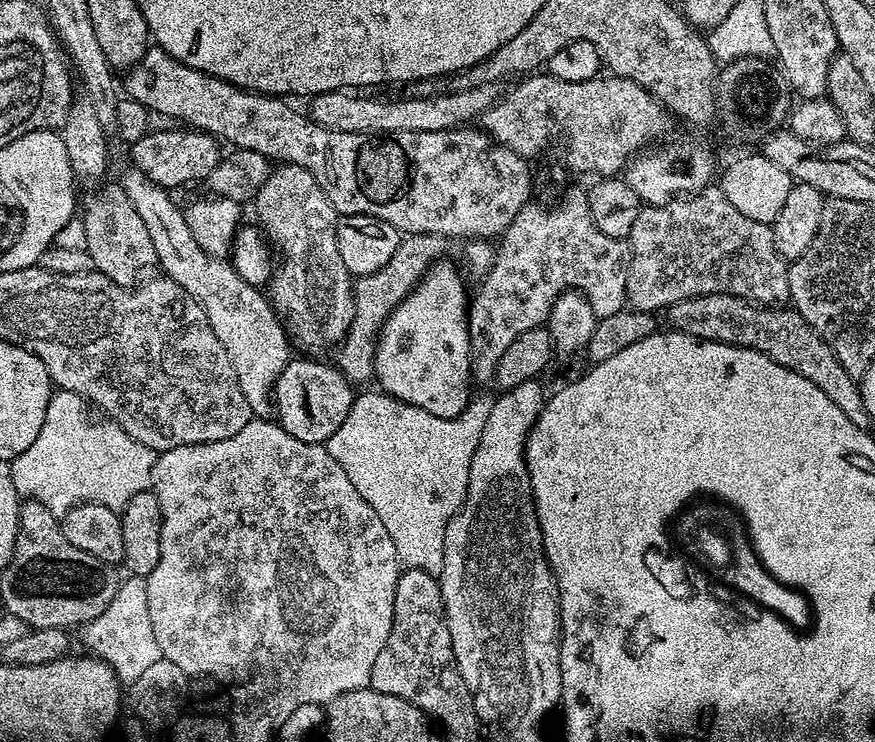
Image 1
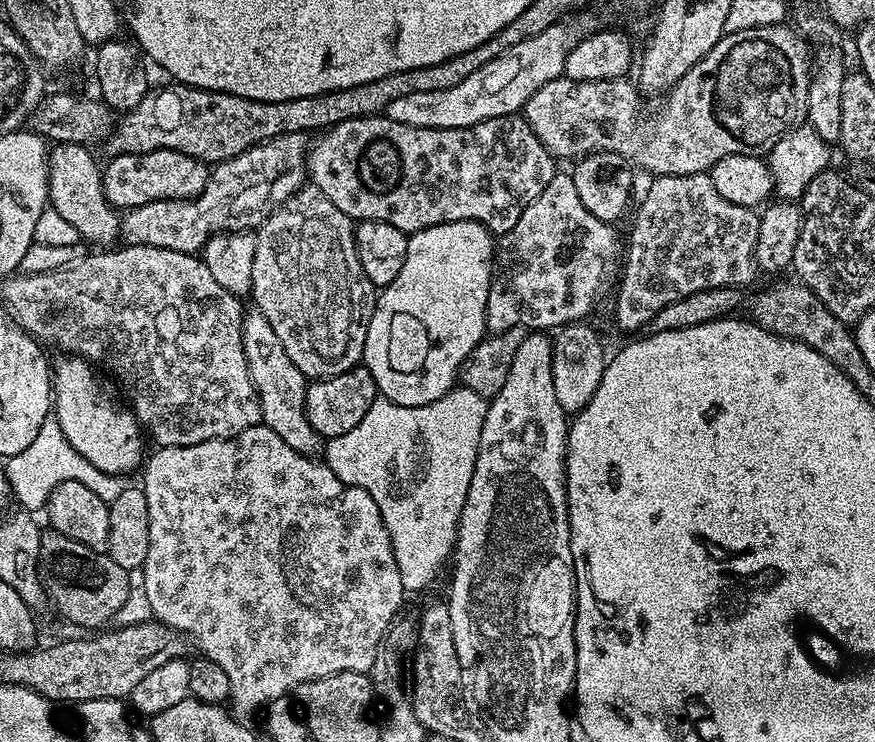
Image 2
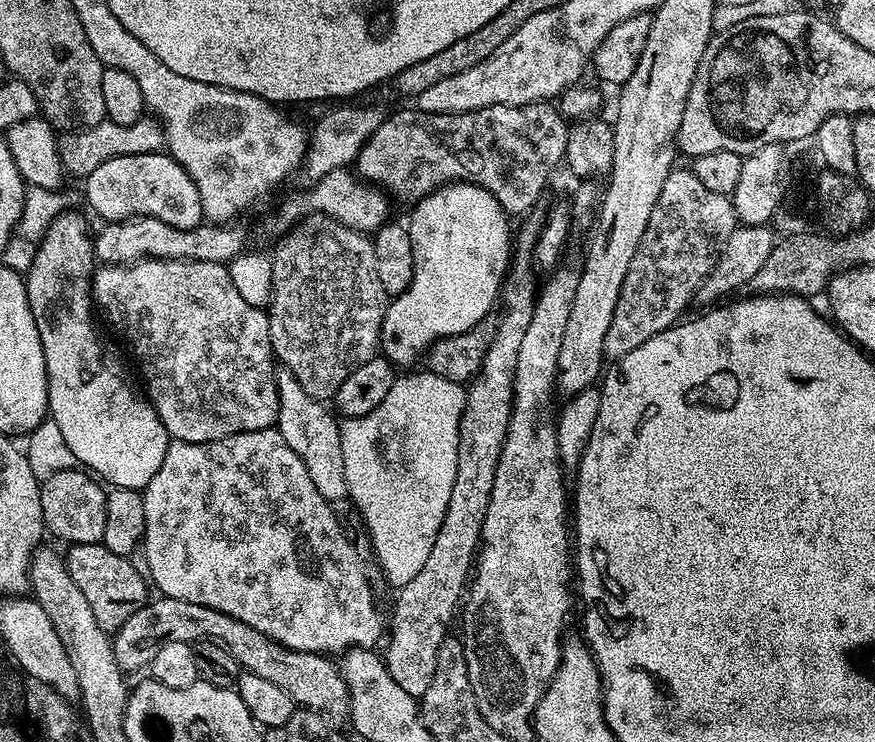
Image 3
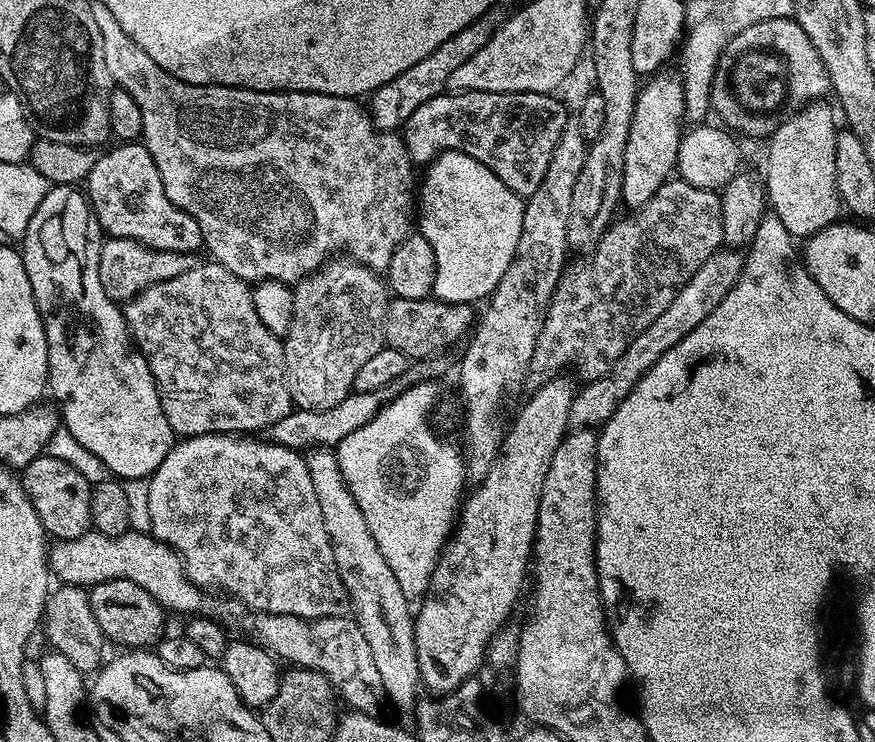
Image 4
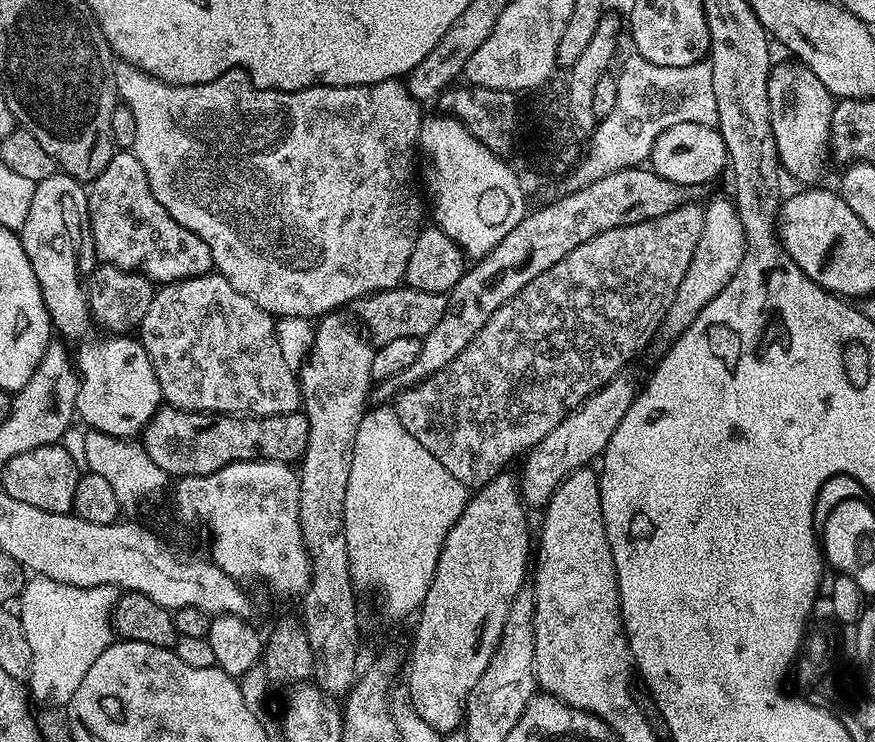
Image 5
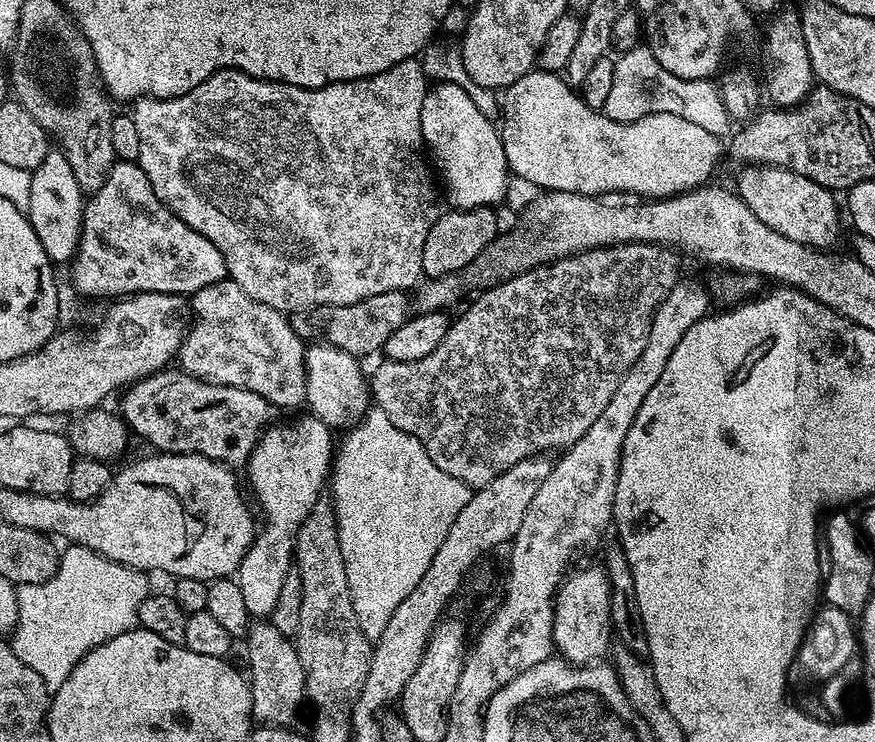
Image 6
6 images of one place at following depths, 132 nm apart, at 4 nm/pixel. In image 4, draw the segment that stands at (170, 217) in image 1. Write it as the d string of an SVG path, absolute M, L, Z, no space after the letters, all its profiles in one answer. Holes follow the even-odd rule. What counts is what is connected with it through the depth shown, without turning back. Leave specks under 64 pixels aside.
M314 448L307 453L306 459L310 482L314 482L314 495L318 498L318 506L322 506L322 522L326 522L326 534L330 534L334 560L348 591L351 615L370 646L370 654L382 677L387 703L392 703L402 715L411 717L421 695L419 692L422 692L413 605L406 594L402 594L394 570L390 570L386 558L382 558L382 550L378 550L378 542L374 542L374 534L370 534L370 526L366 526L358 502L354 502L354 494L350 494L335 451Z

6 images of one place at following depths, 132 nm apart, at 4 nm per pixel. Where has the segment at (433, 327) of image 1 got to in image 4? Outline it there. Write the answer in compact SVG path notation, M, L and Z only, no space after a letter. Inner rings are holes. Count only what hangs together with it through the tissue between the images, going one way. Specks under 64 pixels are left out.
M444 152L423 172L418 184L418 231L430 242L436 259L432 296L447 304L475 305L475 300L492 295L518 250L524 200L470 154Z

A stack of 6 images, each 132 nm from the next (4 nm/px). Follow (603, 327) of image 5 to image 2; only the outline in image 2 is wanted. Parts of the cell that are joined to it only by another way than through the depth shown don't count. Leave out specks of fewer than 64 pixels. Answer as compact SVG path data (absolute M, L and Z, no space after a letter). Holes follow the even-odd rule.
M708 172L658 176L651 182L632 222L632 234L628 238L632 245L626 248L628 269L616 296L616 320L624 332L639 333L647 329L658 310L670 306L670 302L678 302L678 298L686 298L686 294L707 288L736 288L758 276L756 243L760 218L757 209L726 202Z

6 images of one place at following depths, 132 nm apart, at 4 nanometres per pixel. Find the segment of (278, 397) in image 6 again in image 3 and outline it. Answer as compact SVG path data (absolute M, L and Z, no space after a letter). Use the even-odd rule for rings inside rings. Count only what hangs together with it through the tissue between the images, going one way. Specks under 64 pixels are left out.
M137 260L135 264L105 264L93 271L92 299L95 307L99 311L100 308L104 311L105 318L124 335L125 342L132 347L132 356L140 367L141 378L144 379L143 391L154 406L162 426L166 426L172 440L205 444L234 434L253 432L275 425L278 418L278 390L276 389L278 364L272 354L268 314L265 309L250 306L250 302L242 299L242 294L238 294L234 282L230 282L230 274L225 265L197 260Z

